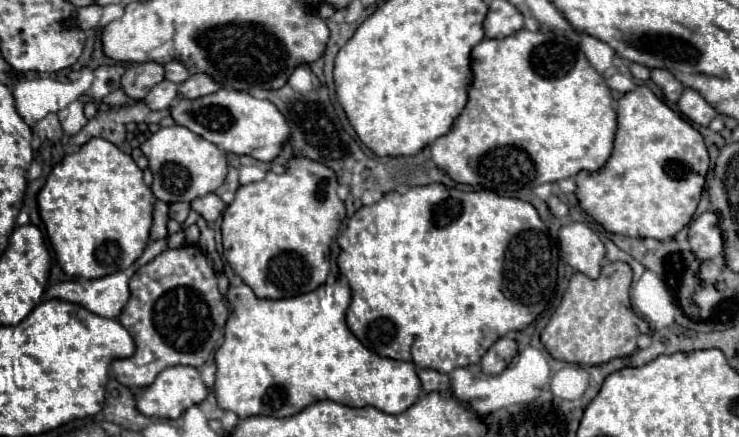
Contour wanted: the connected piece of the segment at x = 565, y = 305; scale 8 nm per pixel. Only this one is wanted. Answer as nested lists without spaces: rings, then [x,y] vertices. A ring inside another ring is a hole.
[[[606,262],[602,266],[600,278],[596,280],[576,272],[570,278],[560,306],[554,310],[540,336],[540,342],[552,354],[552,358],[570,364],[596,366],[618,356],[632,356],[638,348],[638,336],[648,334],[650,328],[640,316],[634,314],[630,306],[630,284],[632,268],[626,262]]]

